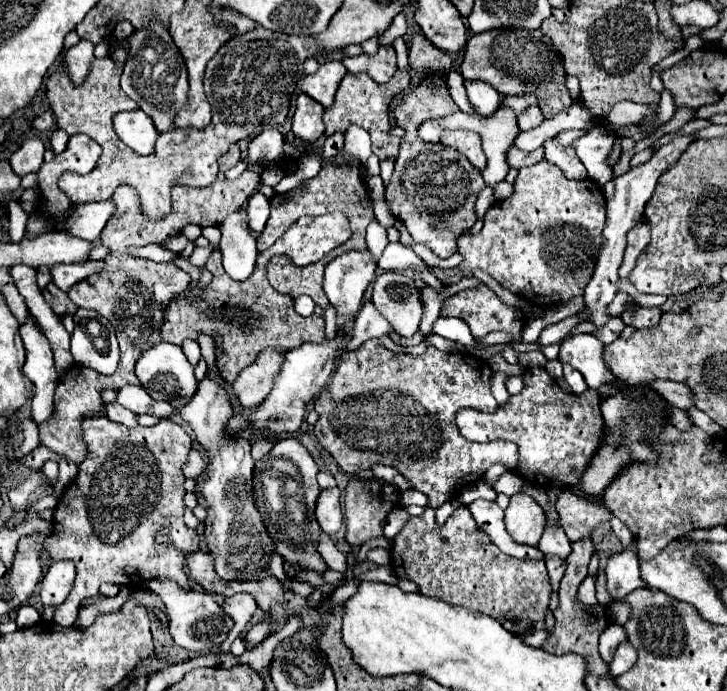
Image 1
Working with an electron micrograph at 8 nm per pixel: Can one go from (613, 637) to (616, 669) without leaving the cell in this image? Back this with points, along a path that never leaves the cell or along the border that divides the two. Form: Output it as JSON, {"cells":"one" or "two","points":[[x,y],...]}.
{"cells":"two","points":[[608,664],[610,664],[610,662],[613,660],[616,648],[619,647],[621,643],[628,642]]}

